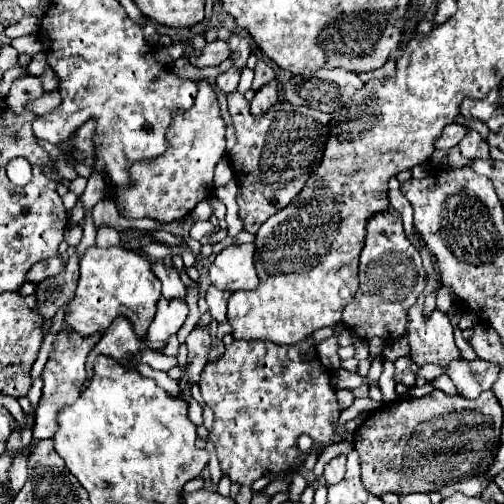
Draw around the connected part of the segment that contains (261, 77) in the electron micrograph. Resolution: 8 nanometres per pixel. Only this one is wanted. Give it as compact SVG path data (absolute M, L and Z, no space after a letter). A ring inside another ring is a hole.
M259 60L255 66L255 80L253 80L253 90L259 90L263 84L267 84L275 76L275 70L267 66L265 60Z

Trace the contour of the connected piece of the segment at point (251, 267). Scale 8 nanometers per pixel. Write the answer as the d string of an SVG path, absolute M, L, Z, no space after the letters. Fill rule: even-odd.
M255 244L227 246L217 254L209 268L209 280L219 290L255 290L259 280L255 274Z

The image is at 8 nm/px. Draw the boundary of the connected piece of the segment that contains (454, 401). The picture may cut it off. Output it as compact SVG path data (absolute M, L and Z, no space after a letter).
M435 390L423 398L399 398L393 402L385 402L381 408L373 410L355 430L353 448L359 452L361 458L361 480L371 494L381 496L383 492L433 492L441 490L447 484L485 474L499 452L501 418L503 412L493 392L483 392L479 398L469 400L463 396L451 398L441 390Z

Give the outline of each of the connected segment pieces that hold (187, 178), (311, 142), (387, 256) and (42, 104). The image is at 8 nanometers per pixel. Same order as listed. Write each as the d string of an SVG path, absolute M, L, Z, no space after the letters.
M199 82L199 94L193 108L189 108L187 112L177 112L165 136L169 148L163 152L163 156L157 156L157 160L143 160L139 164L131 164L129 186L113 186L115 200L121 206L121 216L127 220L153 218L161 224L181 220L189 212L193 212L193 208L201 200L209 198L215 192L213 170L225 154L227 140L225 120L221 116L215 90L209 84Z
M231 92L227 100L237 132L237 144L229 154L229 164L239 184L239 218L247 232L257 232L263 220L271 218L299 196L311 172L319 168L331 118L319 110L295 108L295 104L287 104L287 100L275 102L267 110L267 116L251 116L249 100L241 92Z
M395 210L377 212L367 220L367 236L359 258L359 290L353 302L343 310L343 324L359 338L373 336L397 340L407 332L407 310L425 288L425 270L419 250L403 232L401 214Z
M53 90L53 92L45 92L41 98L29 102L29 104L27 104L27 110L31 110L31 112L43 116L45 112L55 110L55 108L59 106L59 100L61 100L61 96L59 96L57 90Z

